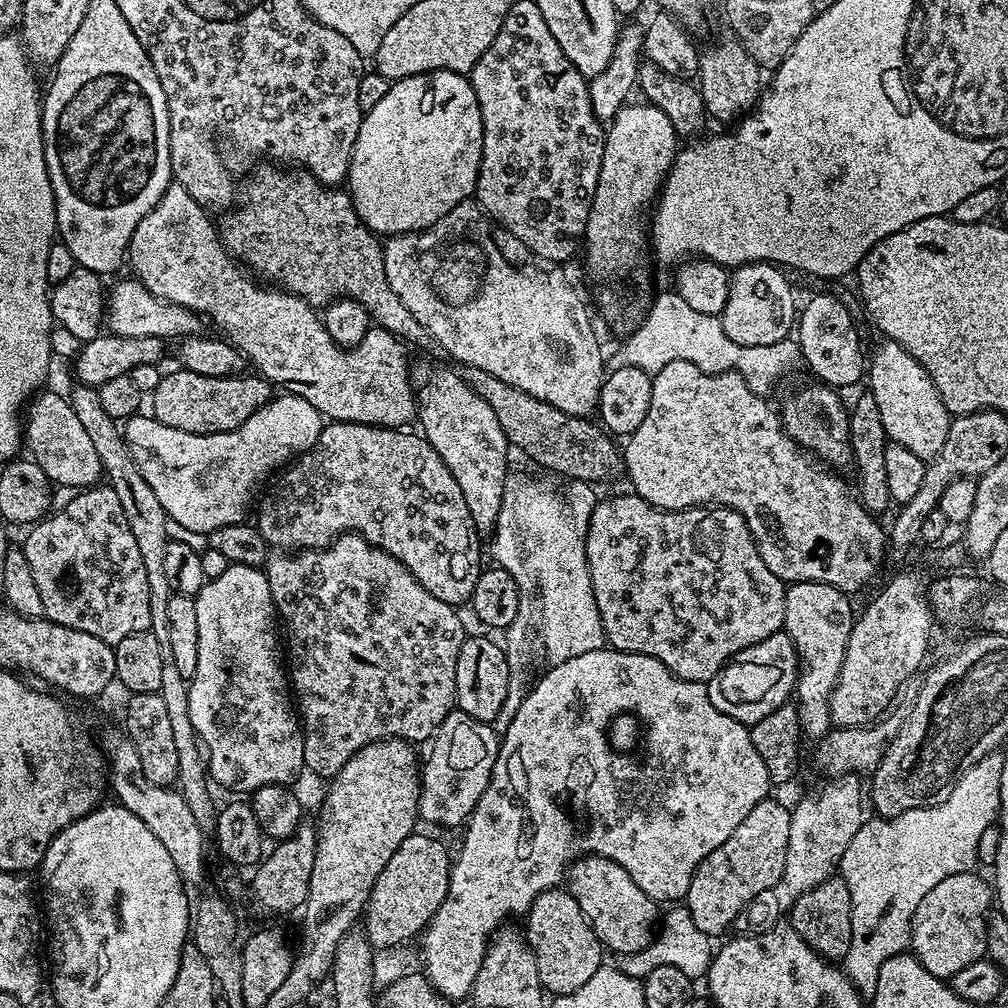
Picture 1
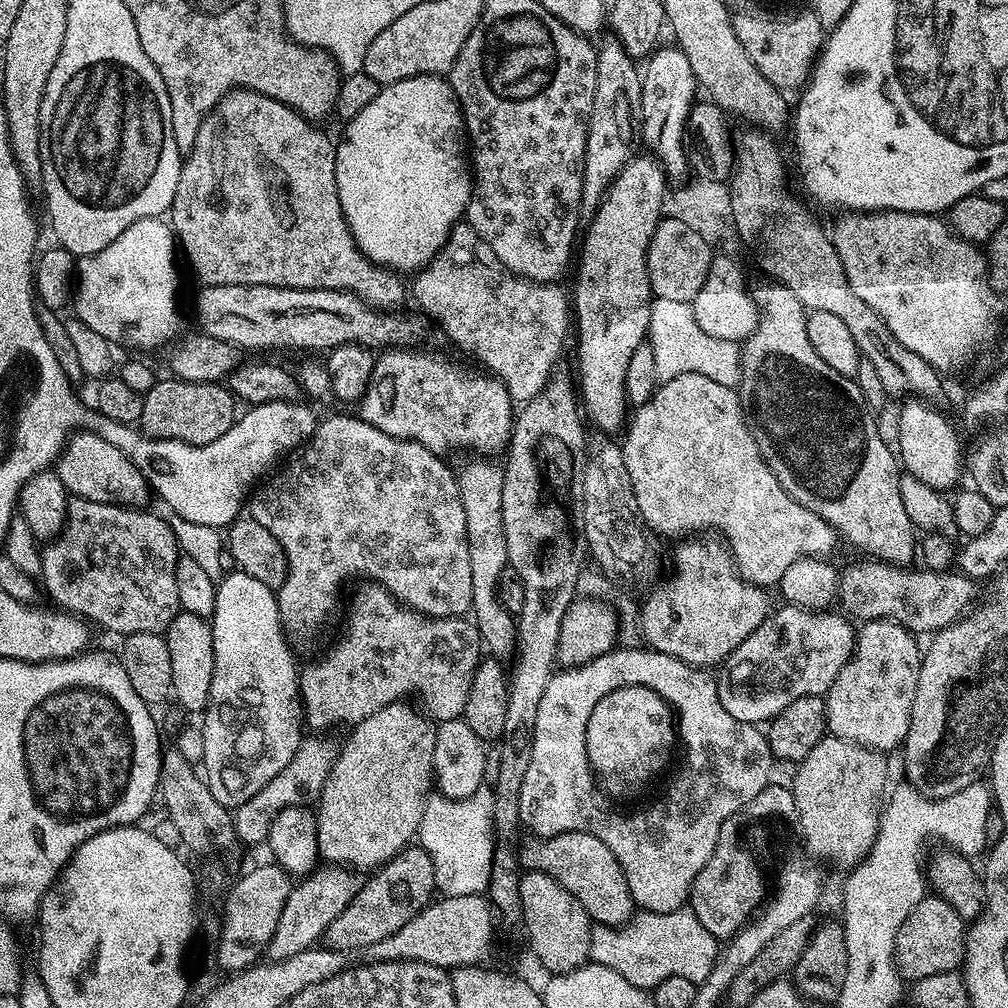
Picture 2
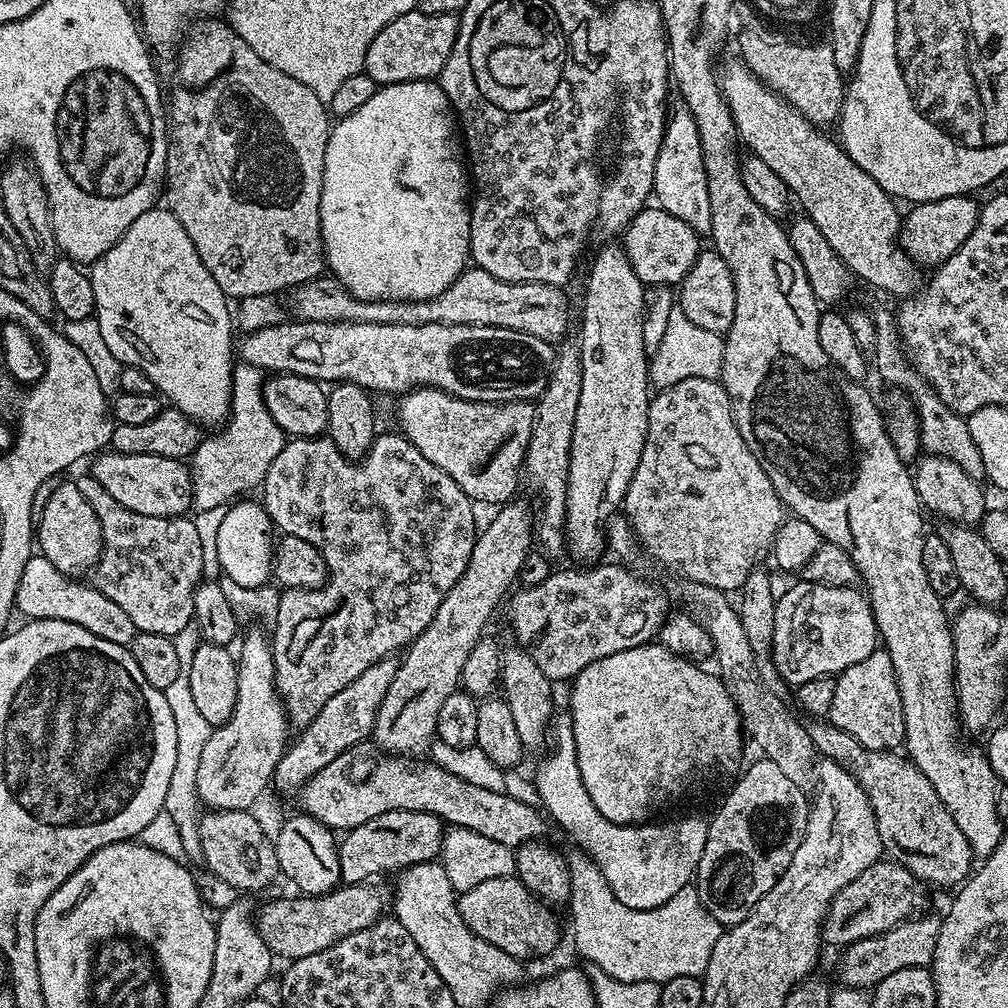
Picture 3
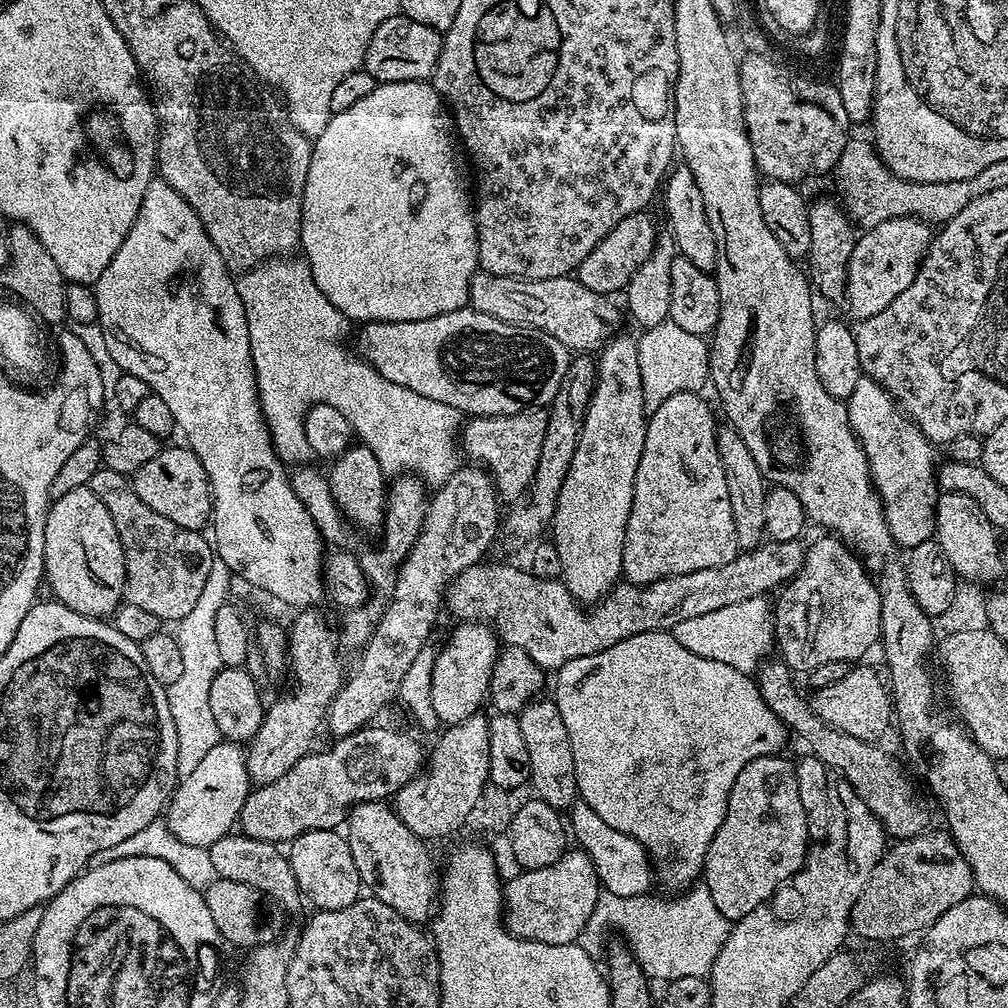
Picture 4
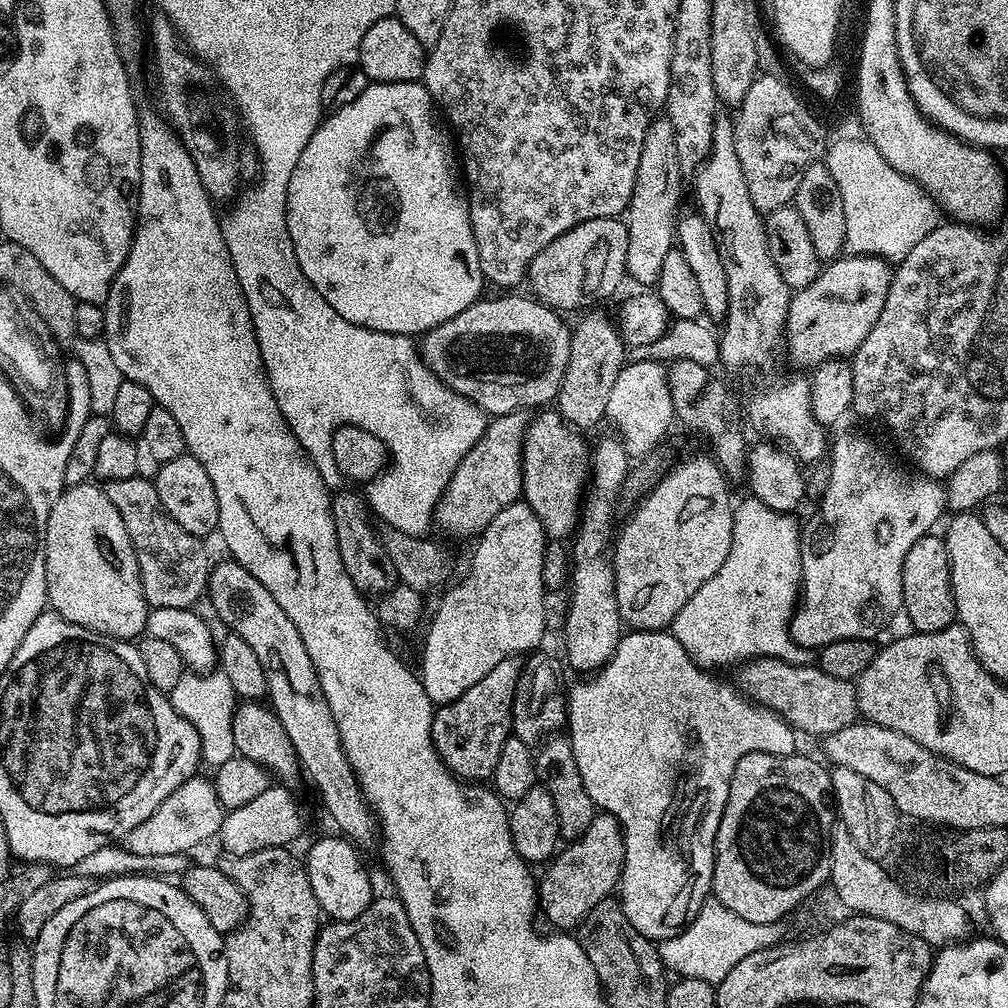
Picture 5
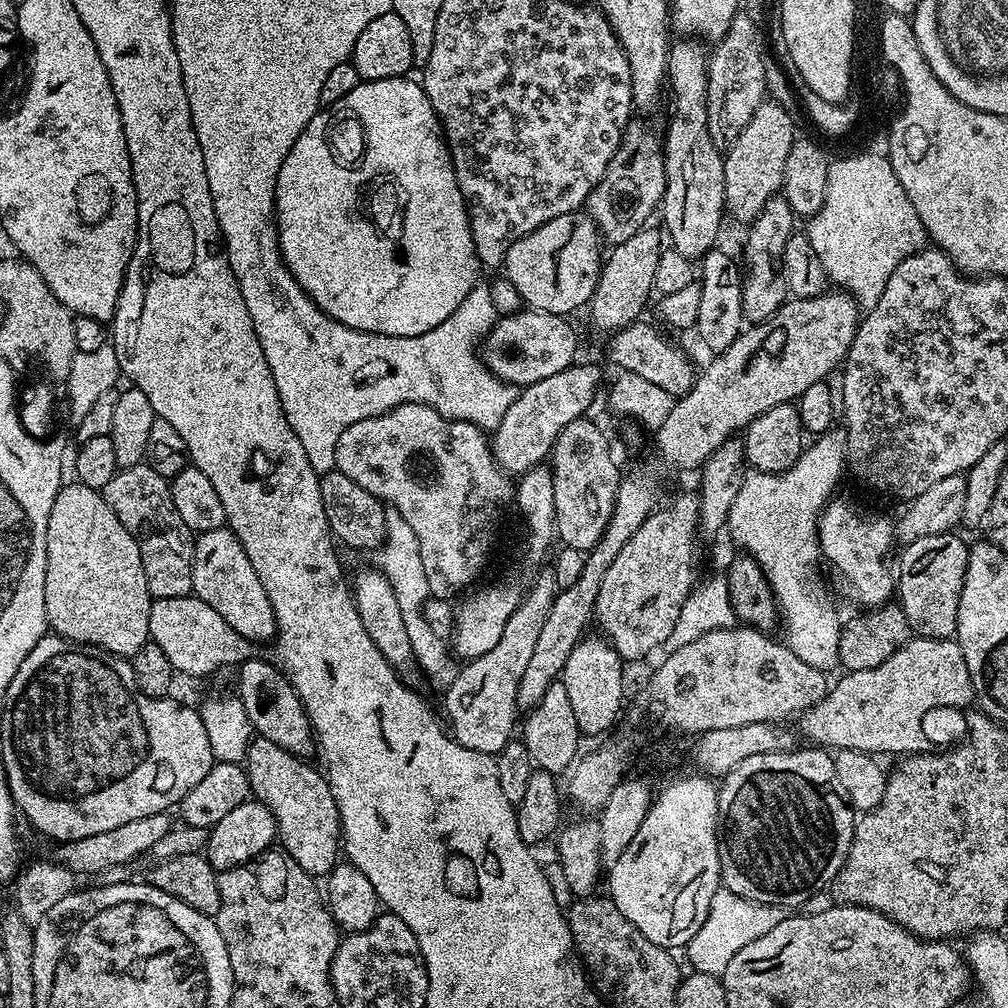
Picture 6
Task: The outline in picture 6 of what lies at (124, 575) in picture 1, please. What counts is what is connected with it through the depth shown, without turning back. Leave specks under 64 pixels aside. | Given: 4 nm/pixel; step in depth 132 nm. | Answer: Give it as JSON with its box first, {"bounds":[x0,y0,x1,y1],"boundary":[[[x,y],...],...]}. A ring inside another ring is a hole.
{"bounds":[102,463,194,598],"boundary":[[[148,463],[121,468],[102,489],[105,502],[118,514],[118,522],[130,530],[142,554],[146,586],[153,598],[182,598],[192,590],[192,563],[194,562],[194,534],[174,510],[172,485],[169,477],[158,474]]]}

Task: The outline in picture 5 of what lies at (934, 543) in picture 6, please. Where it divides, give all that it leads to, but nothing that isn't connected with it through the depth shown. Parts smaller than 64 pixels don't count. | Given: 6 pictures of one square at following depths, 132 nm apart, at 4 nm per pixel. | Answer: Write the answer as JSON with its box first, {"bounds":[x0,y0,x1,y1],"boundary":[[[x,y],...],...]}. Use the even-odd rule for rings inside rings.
{"bounds":[902,534,957,632],"boundary":[[[929,534],[918,538],[914,546],[910,546],[910,554],[906,554],[906,562],[902,566],[902,594],[904,595],[903,615],[908,615],[911,626],[917,632],[937,632],[948,628],[957,619],[956,603],[952,597],[952,575],[948,561],[948,548],[939,535]]]}

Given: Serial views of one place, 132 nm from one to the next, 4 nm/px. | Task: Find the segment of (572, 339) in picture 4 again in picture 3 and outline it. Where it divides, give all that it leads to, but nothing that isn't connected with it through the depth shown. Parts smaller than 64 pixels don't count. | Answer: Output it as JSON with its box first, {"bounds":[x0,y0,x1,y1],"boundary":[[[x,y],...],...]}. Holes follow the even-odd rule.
{"bounds":[291,266,568,342],"boundary":[[[475,266],[465,267],[464,271],[461,272],[459,278],[454,281],[450,286],[446,286],[446,290],[442,290],[442,294],[438,294],[434,298],[429,300],[359,300],[355,294],[352,292],[347,292],[340,283],[339,280],[335,278],[317,278],[306,282],[305,284],[299,284],[296,289],[291,293],[292,304],[296,307],[296,316],[302,320],[313,320],[314,322],[324,322],[329,324],[329,322],[382,322],[383,324],[405,324],[406,326],[422,326],[423,324],[461,324],[462,326],[494,326],[495,328],[509,328],[510,330],[518,330],[520,332],[525,332],[535,336],[535,338],[540,338],[549,342],[560,342],[565,339],[564,336],[568,332],[568,300],[564,297],[565,289],[563,287],[554,284],[505,284],[503,280],[494,278],[490,274],[486,274],[486,270],[477,268]]]}

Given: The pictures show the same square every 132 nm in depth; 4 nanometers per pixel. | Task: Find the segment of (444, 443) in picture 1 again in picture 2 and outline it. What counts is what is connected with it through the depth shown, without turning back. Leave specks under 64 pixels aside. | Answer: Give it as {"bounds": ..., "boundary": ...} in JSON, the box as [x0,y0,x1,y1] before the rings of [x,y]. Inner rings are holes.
{"bounds":[455,458,518,662],"boundary":[[[472,458],[469,464],[464,464],[455,473],[456,485],[462,498],[462,510],[466,510],[466,542],[470,546],[470,590],[472,591],[471,619],[480,631],[480,638],[485,649],[488,648],[495,659],[504,662],[515,653],[518,647],[518,624],[513,613],[502,606],[498,598],[498,578],[504,568],[509,567],[506,554],[506,530],[502,530],[502,482],[504,470],[492,458]]]}

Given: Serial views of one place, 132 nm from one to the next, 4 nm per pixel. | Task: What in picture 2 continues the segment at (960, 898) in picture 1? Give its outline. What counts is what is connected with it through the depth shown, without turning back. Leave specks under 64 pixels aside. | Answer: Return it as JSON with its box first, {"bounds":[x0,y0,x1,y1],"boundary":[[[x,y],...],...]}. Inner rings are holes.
{"bounds":[894,895,966,982],"boundary":[[[925,895],[924,899],[910,910],[906,922],[902,922],[902,930],[896,935],[894,960],[896,971],[905,981],[915,982],[922,978],[930,978],[930,974],[955,972],[964,963],[964,942],[966,939],[966,922],[940,896]]]}

